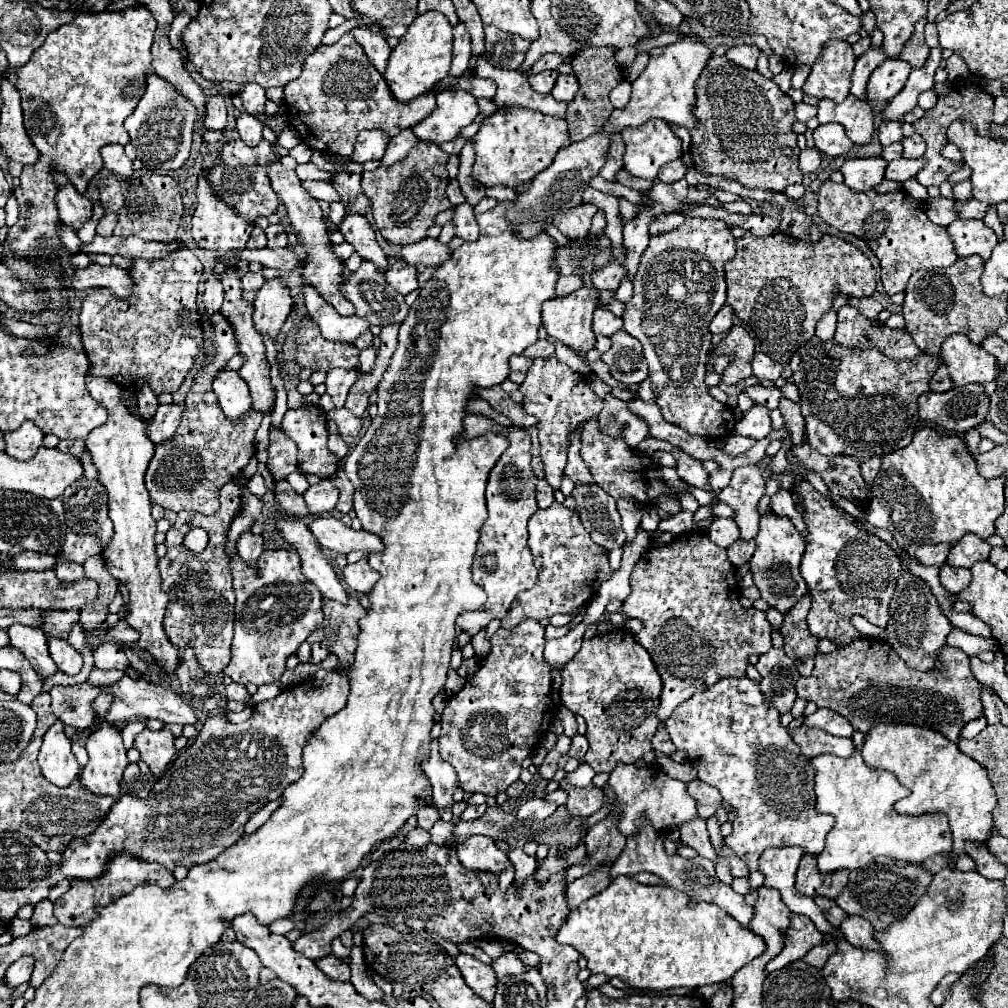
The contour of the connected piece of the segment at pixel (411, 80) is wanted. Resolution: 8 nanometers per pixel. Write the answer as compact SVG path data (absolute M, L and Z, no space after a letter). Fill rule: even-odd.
M429 10L417 16L417 20L411 24L411 28L407 28L399 44L393 48L389 56L389 66L385 72L385 80L397 100L407 102L411 98L417 98L429 92L433 84L437 84L441 78L449 74L451 48L453 48L451 40L453 40L453 26L449 24L447 16L435 10Z

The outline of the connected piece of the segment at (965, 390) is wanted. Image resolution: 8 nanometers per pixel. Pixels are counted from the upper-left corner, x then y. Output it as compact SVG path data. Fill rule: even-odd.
M955 384L947 392L927 392L919 396L917 404L921 420L933 420L953 432L965 432L987 418L989 394L983 384Z

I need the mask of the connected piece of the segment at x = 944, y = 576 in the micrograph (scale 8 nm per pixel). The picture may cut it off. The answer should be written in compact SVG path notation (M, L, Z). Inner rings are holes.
M939 566L941 586L949 592L959 592L963 586L971 582L971 572L967 568L953 568L953 566Z

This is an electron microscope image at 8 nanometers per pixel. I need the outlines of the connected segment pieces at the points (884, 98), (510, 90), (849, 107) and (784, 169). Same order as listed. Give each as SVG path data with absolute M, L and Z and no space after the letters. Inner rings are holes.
M887 58L869 78L867 94L869 102L889 102L907 82L907 76L911 72L911 64L905 60L891 60Z
M481 54L475 60L475 74L481 78L493 78L497 82L497 94L493 100L497 100L499 108L505 106L523 106L531 110L539 110L541 114L565 118L567 104L557 102L549 94L539 94L529 86L529 80L525 74L519 72L507 72L507 70L497 70L487 62L487 58Z
M849 94L841 104L833 100L819 100L817 104L819 124L839 122L843 124L847 136L855 144L867 144L873 136L873 112L869 102L863 102Z
M711 56L709 66L703 68L697 80L695 92L695 116L699 118L699 126L691 130L691 158L699 172L737 180L745 188L763 188L773 192L781 192L785 186L801 182L803 174L799 170L797 134L793 132L795 104L773 80L761 76L757 70L747 70L733 64L731 60L727 60L727 56ZM785 146L793 150L791 156L783 154Z

